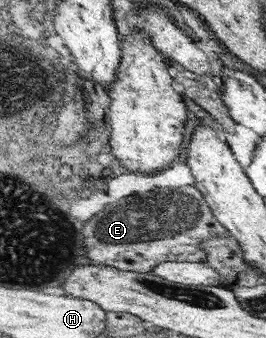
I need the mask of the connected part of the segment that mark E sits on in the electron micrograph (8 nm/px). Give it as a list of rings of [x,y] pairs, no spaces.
[[[175,163],[156,175],[142,173],[122,174],[108,182],[107,194],[116,199],[99,213],[93,215],[86,227],[86,251],[96,265],[106,264],[118,269],[154,272],[164,262],[204,262],[206,252],[200,248],[202,241],[226,237],[229,231],[214,217],[203,195],[195,187],[195,177],[187,163]]]

